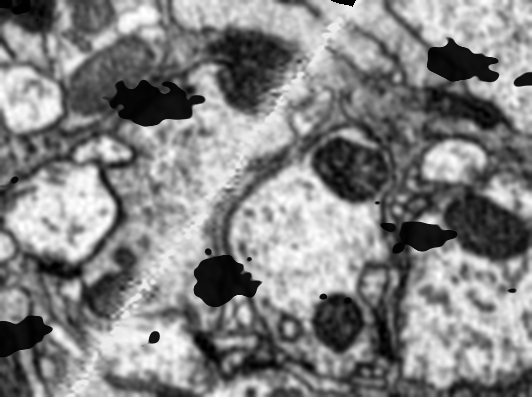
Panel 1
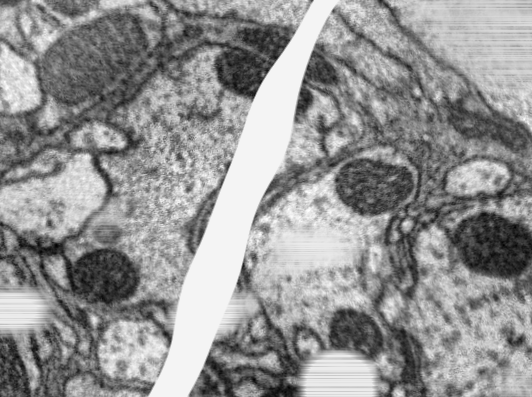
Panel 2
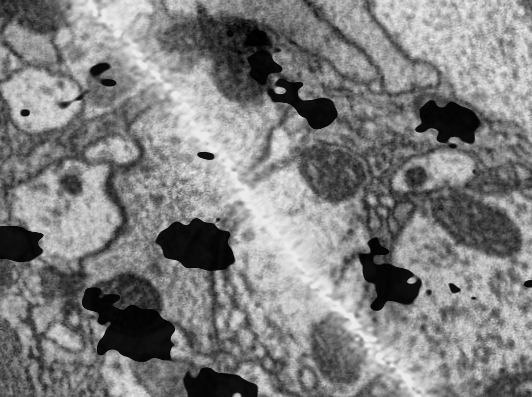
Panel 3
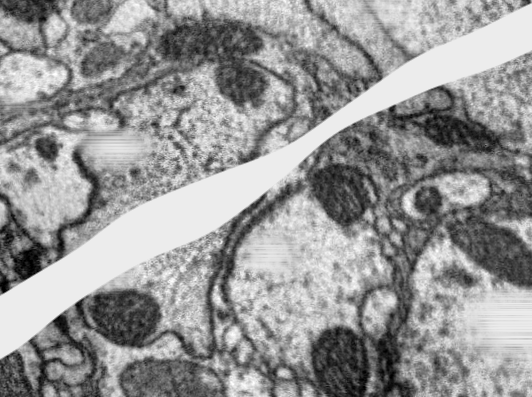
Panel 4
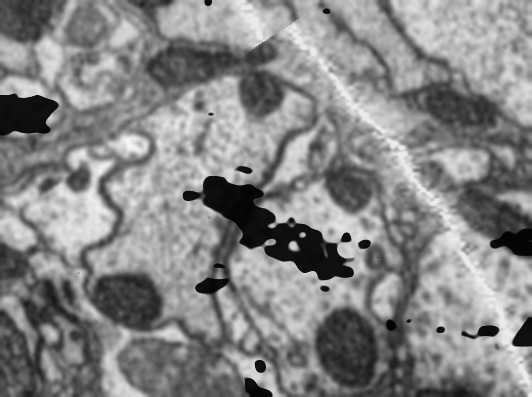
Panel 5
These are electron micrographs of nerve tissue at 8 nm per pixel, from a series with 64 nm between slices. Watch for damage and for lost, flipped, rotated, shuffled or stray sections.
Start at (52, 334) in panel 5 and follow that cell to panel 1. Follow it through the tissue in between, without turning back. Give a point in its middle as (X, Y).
(59, 336)

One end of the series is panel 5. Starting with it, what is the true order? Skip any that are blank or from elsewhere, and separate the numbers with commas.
5, 4, 3, 1, 2

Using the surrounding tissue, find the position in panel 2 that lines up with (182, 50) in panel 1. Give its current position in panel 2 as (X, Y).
(173, 36)

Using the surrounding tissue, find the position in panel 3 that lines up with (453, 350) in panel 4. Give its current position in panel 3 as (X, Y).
(432, 318)

